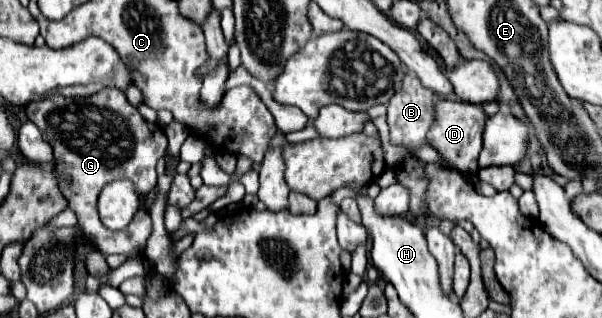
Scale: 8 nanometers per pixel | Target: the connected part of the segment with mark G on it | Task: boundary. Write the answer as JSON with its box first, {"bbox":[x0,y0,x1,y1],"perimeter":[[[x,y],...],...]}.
{"bbox":[27,88,167,258],"perimeter":[[[105,88],[89,98],[65,98],[53,94],[41,102],[27,106],[27,118],[39,126],[45,140],[55,152],[55,168],[59,174],[59,188],[69,202],[69,208],[79,218],[79,228],[89,244],[101,254],[125,254],[137,258],[143,256],[147,238],[151,236],[151,216],[139,209],[125,230],[111,232],[105,228],[97,214],[97,196],[107,182],[129,178],[139,194],[149,194],[157,184],[155,166],[165,156],[167,136],[155,124],[149,124],[135,106],[127,102],[127,96],[117,88]]]}

